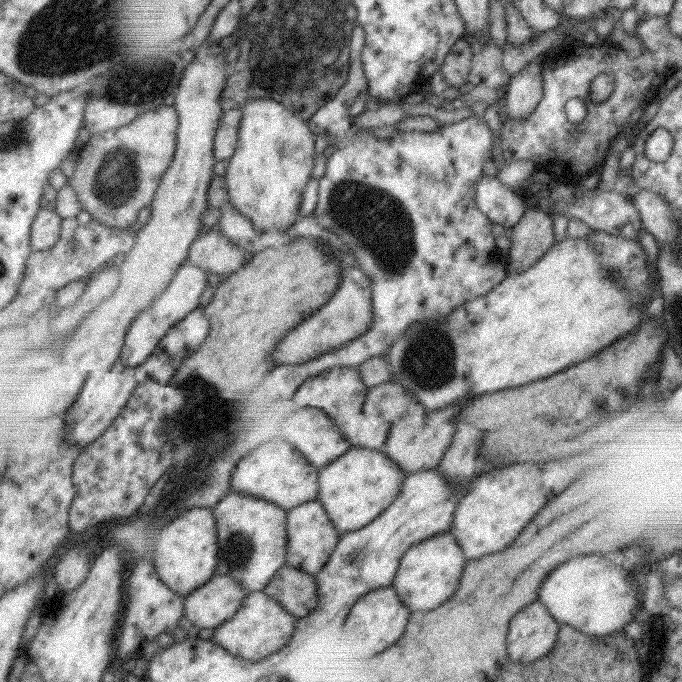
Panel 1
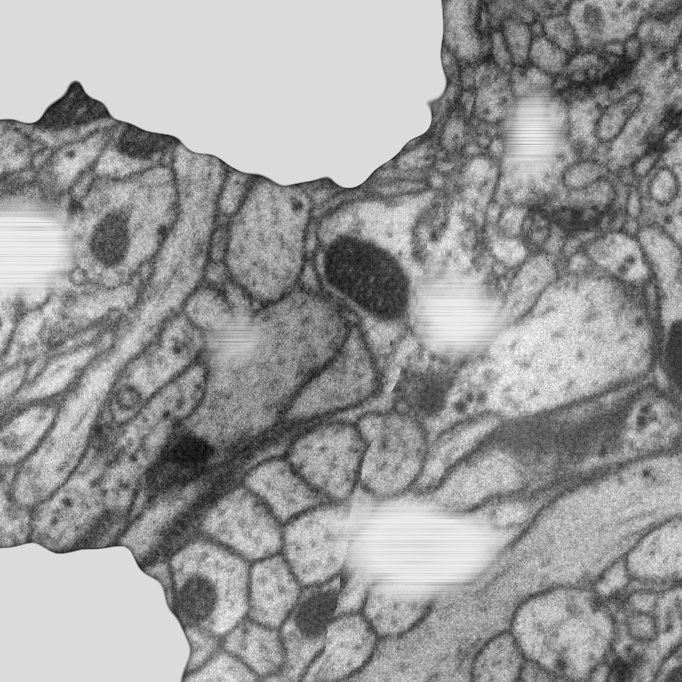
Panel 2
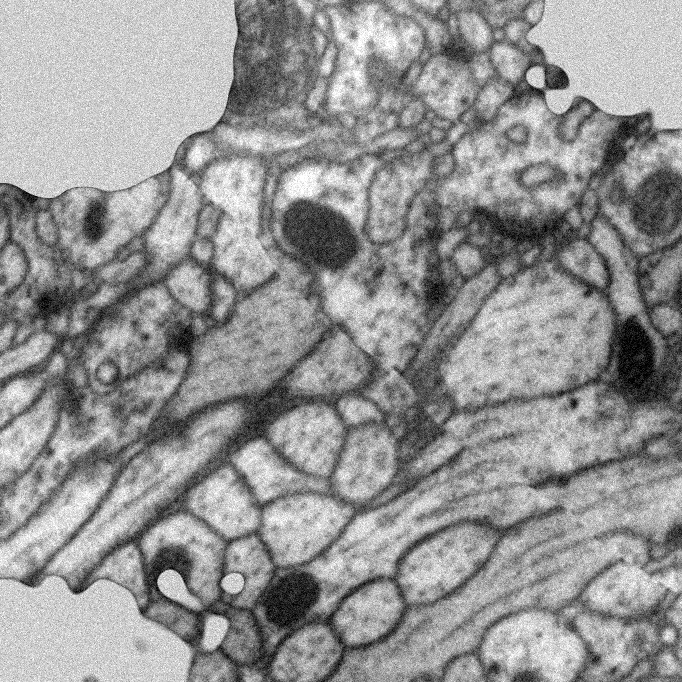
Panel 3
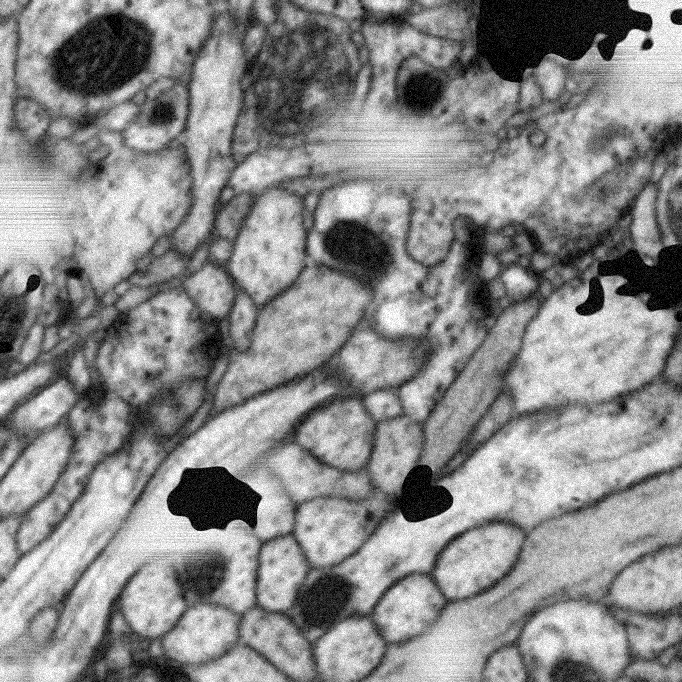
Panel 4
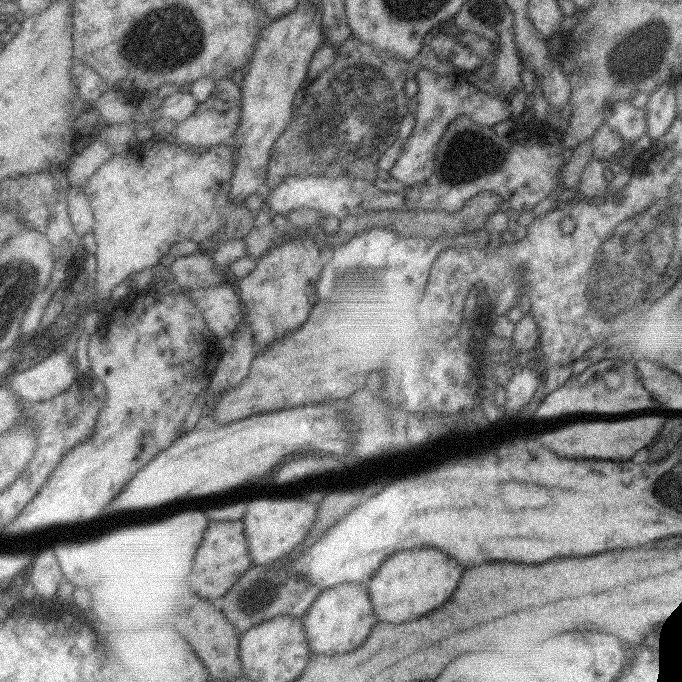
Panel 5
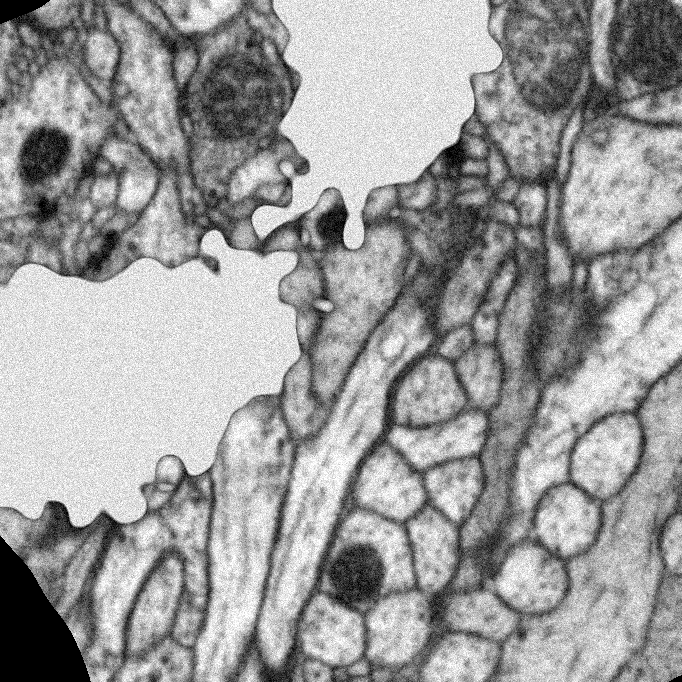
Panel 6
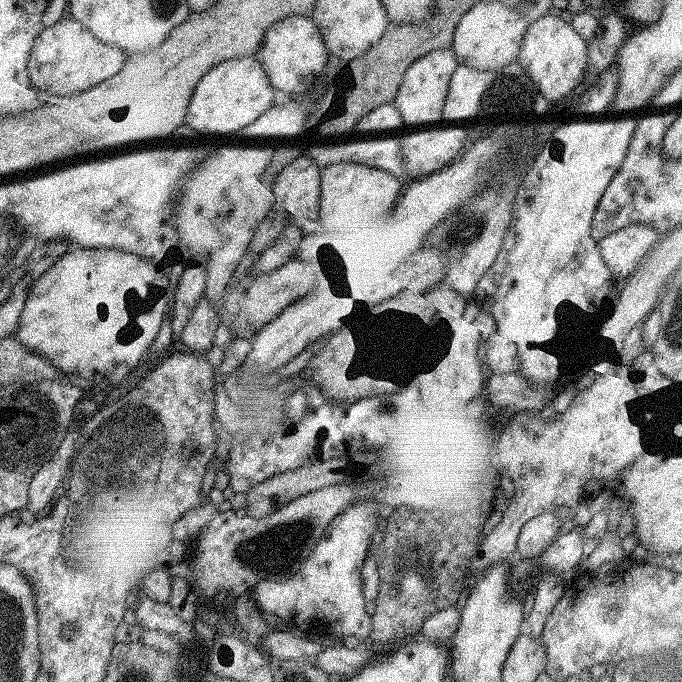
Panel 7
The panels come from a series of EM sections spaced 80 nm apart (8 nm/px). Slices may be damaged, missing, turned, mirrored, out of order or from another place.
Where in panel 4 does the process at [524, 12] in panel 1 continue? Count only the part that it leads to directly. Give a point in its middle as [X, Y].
[551, 78]

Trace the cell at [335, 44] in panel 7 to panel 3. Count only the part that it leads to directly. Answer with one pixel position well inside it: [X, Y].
[312, 653]

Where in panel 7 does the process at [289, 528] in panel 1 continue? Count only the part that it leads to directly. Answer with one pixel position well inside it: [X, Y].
[421, 96]

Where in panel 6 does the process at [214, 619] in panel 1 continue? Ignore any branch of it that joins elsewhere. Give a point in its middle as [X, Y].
[397, 626]

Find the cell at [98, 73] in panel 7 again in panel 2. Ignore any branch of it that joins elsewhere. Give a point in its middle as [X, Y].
[675, 552]

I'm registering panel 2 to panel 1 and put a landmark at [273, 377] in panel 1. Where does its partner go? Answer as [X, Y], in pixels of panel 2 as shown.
[266, 437]

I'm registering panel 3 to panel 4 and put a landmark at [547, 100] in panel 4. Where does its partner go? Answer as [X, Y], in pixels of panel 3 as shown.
[509, 88]

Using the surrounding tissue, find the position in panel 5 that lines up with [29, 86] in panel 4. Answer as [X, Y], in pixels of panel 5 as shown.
[82, 56]

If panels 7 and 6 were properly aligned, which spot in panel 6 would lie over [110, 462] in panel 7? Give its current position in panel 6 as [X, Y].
[556, 53]

